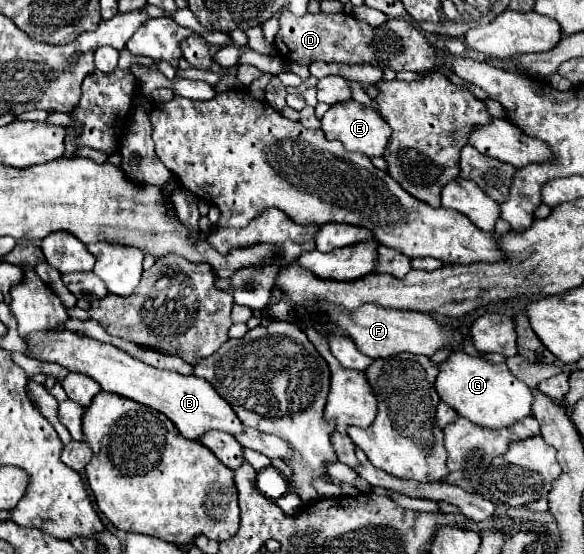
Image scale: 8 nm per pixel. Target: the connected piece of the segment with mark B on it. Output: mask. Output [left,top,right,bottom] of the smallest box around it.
[24,329,244,439]

